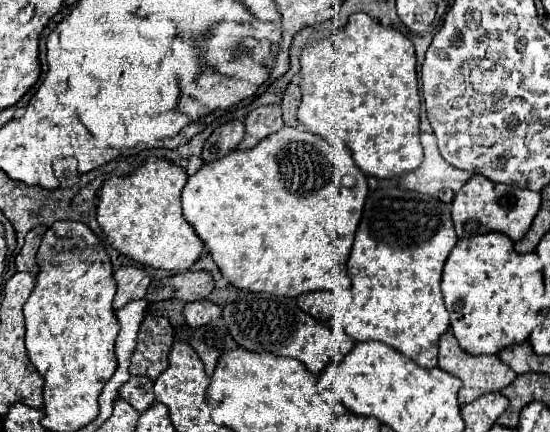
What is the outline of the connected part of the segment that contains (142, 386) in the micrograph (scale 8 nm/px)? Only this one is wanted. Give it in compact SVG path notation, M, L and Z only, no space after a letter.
M142 375L130 377L128 383L124 383L118 391L120 399L128 401L136 411L146 411L154 403L154 393L152 393L152 381Z

